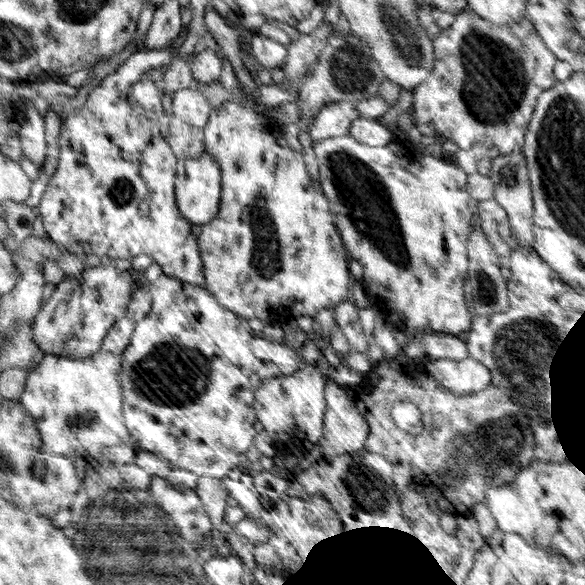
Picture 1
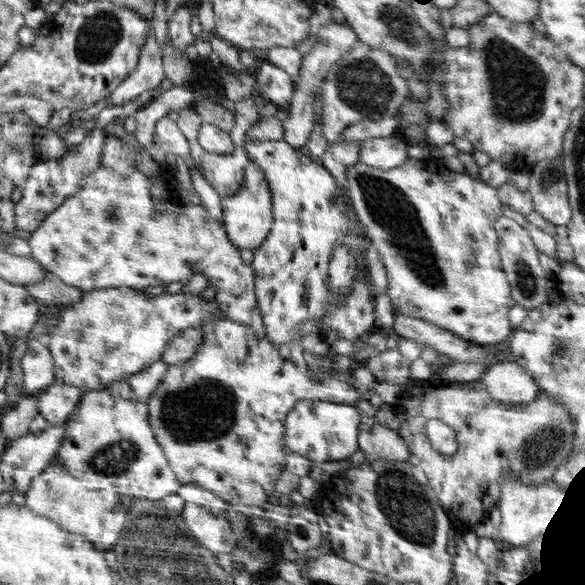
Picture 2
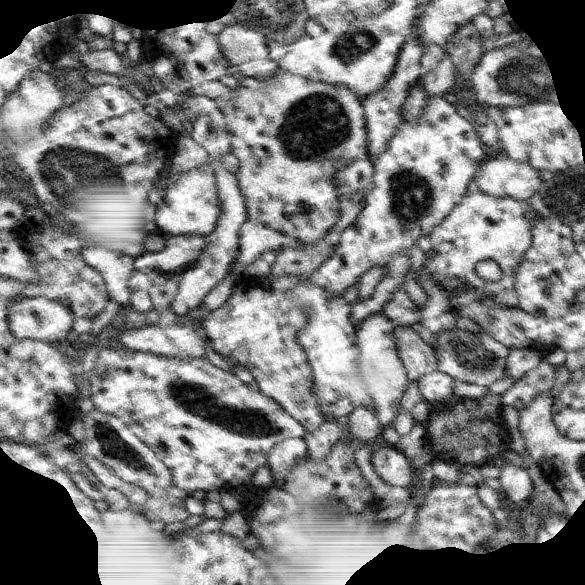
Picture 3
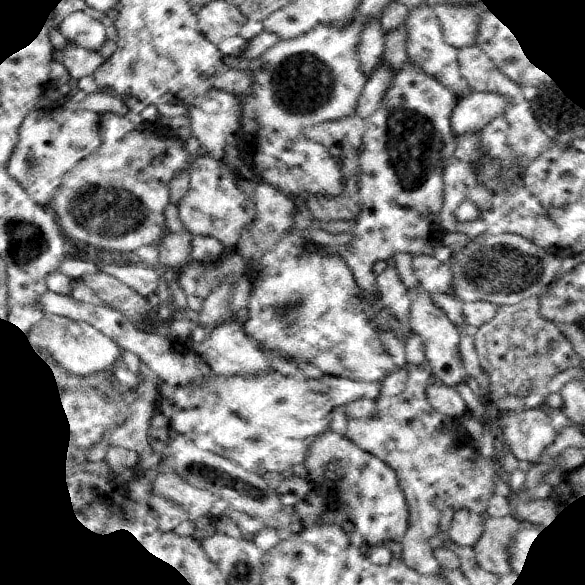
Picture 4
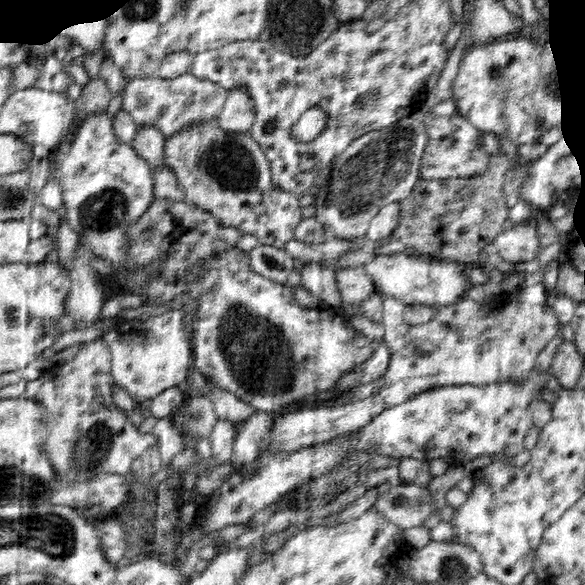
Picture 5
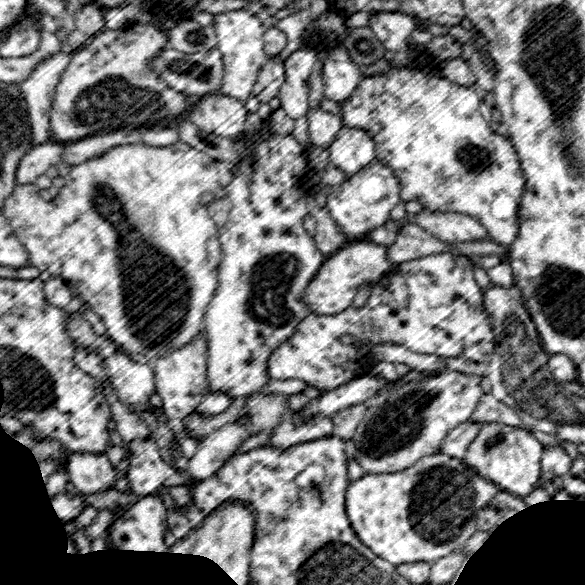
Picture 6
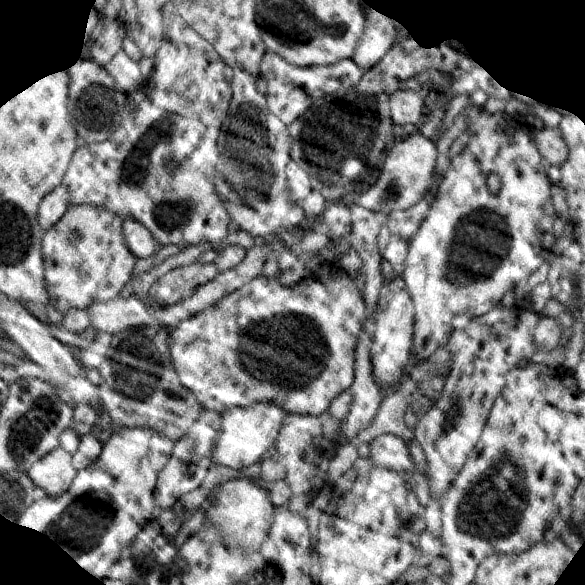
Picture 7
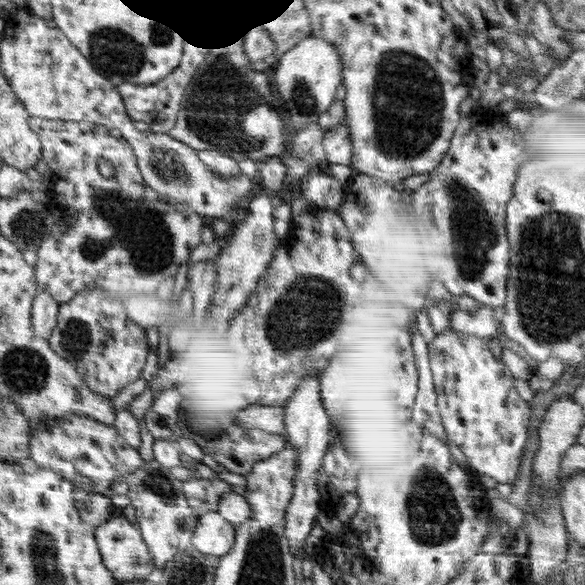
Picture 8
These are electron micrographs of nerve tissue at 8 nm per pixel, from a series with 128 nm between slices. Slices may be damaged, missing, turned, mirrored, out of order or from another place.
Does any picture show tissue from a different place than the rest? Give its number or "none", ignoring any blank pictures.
6

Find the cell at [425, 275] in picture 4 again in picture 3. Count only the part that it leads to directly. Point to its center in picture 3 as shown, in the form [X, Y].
[418, 359]

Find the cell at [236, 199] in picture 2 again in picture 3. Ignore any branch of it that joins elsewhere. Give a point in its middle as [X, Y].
[385, 376]

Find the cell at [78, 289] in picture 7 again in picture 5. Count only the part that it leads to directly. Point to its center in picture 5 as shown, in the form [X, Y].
[172, 105]

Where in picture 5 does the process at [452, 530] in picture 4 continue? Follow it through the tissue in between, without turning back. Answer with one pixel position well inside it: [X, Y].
[567, 366]

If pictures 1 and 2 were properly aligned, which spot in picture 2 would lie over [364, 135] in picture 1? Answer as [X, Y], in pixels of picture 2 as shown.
[385, 154]

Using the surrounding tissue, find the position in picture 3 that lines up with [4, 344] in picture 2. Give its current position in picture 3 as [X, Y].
[503, 96]

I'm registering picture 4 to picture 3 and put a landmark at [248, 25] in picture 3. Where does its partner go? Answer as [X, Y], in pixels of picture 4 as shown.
[214, 4]

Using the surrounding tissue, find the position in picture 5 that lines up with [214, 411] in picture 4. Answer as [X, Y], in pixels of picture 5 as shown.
[296, 487]

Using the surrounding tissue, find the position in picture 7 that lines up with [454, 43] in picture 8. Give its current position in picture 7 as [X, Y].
[549, 225]

